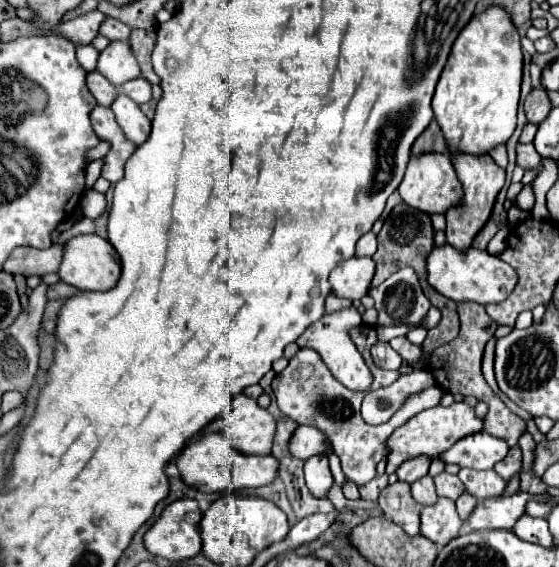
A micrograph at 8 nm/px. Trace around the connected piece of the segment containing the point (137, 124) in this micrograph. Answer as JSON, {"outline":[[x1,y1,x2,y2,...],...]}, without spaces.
{"outline":[[117,93,117,99,113,101,111,111,117,117,117,123,121,125,125,137,133,141,135,145,141,145,147,141,149,131,151,131,151,121,143,115,137,103,133,103,127,95]]}

